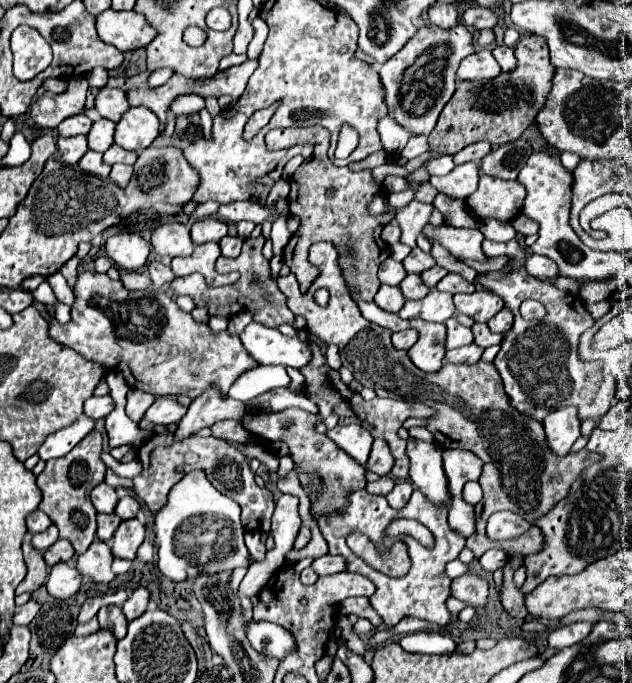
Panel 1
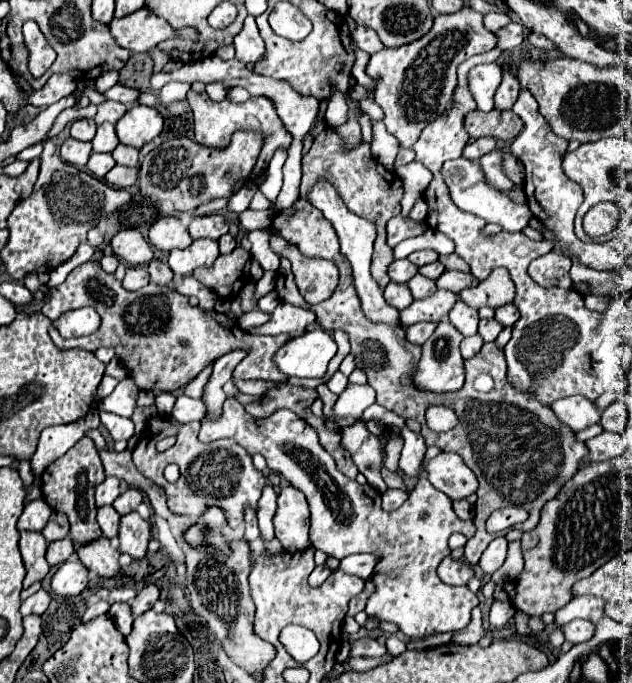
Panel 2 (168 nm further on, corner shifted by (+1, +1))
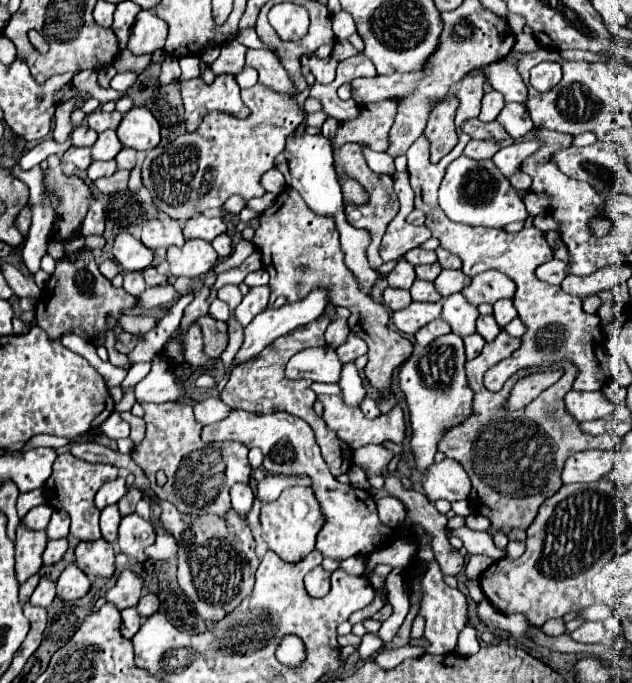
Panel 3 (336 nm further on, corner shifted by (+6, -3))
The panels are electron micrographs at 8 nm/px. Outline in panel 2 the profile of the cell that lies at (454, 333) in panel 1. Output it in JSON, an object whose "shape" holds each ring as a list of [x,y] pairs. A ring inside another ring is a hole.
{"shape":[[[457,299],[457,303],[453,305],[453,309],[449,311],[449,321],[457,327],[457,331],[461,331],[465,337],[467,335],[475,335],[477,333],[477,323],[479,323],[479,311],[473,307],[467,307],[461,299]]]}

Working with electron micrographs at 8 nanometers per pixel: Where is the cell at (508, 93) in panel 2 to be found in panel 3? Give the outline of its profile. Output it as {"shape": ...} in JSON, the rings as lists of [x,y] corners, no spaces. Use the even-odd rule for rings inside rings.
{"shape":[[[506,103],[504,109],[498,115],[498,123],[502,127],[506,127],[506,131],[510,133],[510,137],[514,137],[514,139],[524,137],[534,127],[532,119],[528,119],[526,107],[522,107],[518,103]]]}

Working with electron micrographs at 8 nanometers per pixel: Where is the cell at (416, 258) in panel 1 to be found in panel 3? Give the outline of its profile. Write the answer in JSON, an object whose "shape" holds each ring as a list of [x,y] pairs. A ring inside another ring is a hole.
{"shape":[[[416,247],[416,249],[408,251],[408,253],[404,255],[404,259],[406,259],[408,263],[412,263],[414,267],[416,267],[416,265],[428,265],[428,263],[436,263],[436,253],[434,253],[434,251],[424,251],[424,249]]]}

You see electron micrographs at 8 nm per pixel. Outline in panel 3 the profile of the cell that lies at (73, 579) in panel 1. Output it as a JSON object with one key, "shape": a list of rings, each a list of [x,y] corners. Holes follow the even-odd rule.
{"shape":[[[68,565],[56,581],[56,595],[62,601],[76,601],[84,597],[88,589],[90,589],[88,577],[76,565]]]}

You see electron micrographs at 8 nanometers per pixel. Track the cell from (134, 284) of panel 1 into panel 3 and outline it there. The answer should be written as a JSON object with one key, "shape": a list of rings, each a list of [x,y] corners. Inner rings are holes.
{"shape":[[[130,271],[130,273],[124,273],[124,285],[122,285],[130,295],[138,297],[144,289],[146,289],[146,283],[142,279],[142,273],[140,271]]]}

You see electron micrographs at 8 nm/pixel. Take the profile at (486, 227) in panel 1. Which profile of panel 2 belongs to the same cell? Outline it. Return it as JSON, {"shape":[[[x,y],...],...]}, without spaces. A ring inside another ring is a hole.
{"shape":[[[465,157],[447,161],[443,165],[443,177],[445,183],[449,187],[449,195],[453,199],[453,203],[471,215],[477,215],[489,223],[499,223],[505,231],[523,231],[523,227],[529,223],[529,219],[533,217],[531,209],[527,205],[517,205],[511,197],[507,197],[503,191],[489,187],[489,183],[485,181],[485,175],[479,167],[477,161],[469,161]]]}

